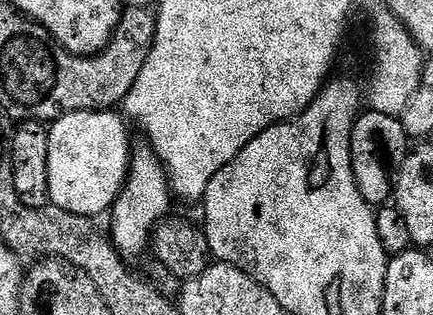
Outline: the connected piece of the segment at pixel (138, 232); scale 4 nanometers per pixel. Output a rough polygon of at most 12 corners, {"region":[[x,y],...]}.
{"region":[[150,144],[131,151],[109,210],[124,258],[149,249],[172,212],[167,171]]}

